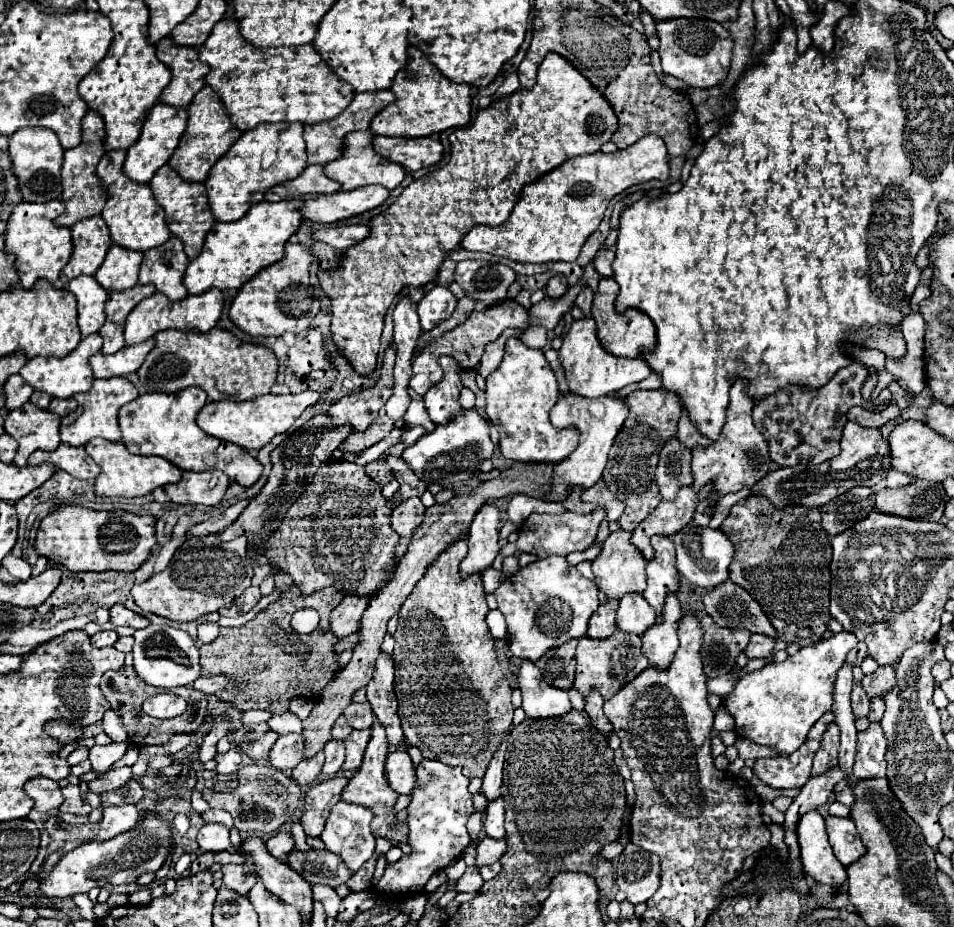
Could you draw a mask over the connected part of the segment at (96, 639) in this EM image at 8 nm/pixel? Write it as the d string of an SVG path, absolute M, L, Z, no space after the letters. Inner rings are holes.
M99 631L99 633L95 633L91 639L93 639L93 645L95 647L107 647L107 645L115 645L115 641L117 641L117 633L115 631Z

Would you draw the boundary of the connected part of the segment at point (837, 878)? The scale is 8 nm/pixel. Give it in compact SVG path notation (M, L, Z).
M817 811L801 815L797 823L797 839L805 873L809 873L817 883L841 887L847 879L845 865L841 865L833 855L825 833L825 821Z

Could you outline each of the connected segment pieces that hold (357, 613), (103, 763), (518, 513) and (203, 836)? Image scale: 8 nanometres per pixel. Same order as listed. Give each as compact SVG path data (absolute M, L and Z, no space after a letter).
M347 595L333 611L331 611L331 631L337 637L347 637L357 631L357 623L367 607L369 599L355 599L353 595Z
M109 743L109 745L95 745L89 751L89 761L95 771L107 771L113 767L115 761L123 757L129 743Z
M517 493L509 499L507 505L507 517L511 523L521 525L531 513L561 513L565 511L563 507L559 507L553 501L543 501L543 499L533 499L525 493Z
M207 823L197 833L197 843L201 851L225 851L231 849L229 829L219 823Z

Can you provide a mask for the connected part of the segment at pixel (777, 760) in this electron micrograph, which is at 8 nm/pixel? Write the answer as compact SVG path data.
M807 739L791 755L756 760L753 771L764 784L773 788L799 789L805 785L805 779L811 775L811 763L817 747L819 741Z

